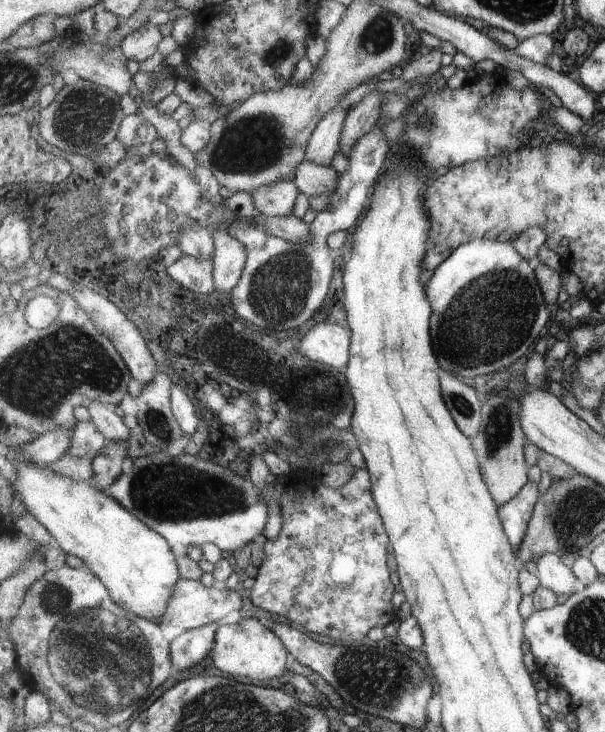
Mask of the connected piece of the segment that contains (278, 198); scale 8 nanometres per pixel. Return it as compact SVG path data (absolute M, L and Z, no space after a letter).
M285 180L247 191L253 198L256 213L273 217L293 215L300 193L295 181Z

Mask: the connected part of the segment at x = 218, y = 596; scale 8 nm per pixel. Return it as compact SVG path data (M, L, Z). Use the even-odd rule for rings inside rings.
M181 579L171 594L167 614L159 620L159 625L169 626L177 632L185 632L197 627L207 626L227 618L231 612L240 612L243 606L244 593L238 587L233 590L214 584L205 586L201 580Z

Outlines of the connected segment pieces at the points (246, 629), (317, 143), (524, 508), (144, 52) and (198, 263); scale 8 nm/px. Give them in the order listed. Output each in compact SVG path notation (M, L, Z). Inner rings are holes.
M256 617L241 619L237 623L224 625L217 632L214 649L210 657L219 670L231 676L251 678L255 682L267 682L279 678L287 669L287 656L290 651L282 638L263 619Z
M340 105L333 108L319 124L307 145L305 162L328 167L333 156L340 150L339 138L351 108L343 109Z
M529 480L521 493L517 494L511 502L499 507L499 516L506 530L507 538L511 546L515 548L515 554L521 548L521 542L525 540L526 530L533 516L533 510L540 499L539 483Z
M148 22L143 23L139 30L129 34L121 44L126 59L139 62L151 58L157 54L159 44L163 40L163 34L159 32L157 25Z
M183 255L178 261L167 267L166 272L182 288L195 294L211 294L216 292L213 260L197 260Z

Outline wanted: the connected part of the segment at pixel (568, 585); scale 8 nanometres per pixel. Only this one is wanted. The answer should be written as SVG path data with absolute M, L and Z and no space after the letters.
M545 552L541 560L537 560L537 575L543 587L550 588L558 595L567 594L570 597L578 591L581 582L572 567L563 564L559 557L558 554Z

